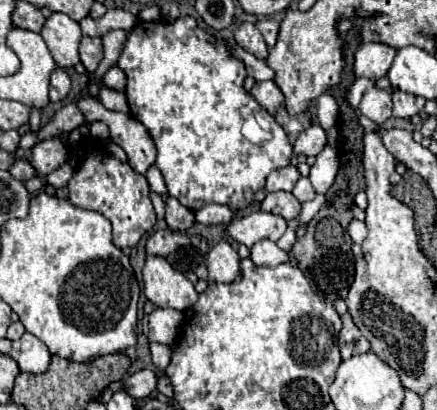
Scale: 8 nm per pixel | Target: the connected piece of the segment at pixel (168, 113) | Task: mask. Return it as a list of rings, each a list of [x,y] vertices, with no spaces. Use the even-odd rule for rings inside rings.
[[[178,17],[174,23],[138,21],[128,35],[118,67],[128,77],[126,99],[130,113],[150,131],[156,143],[156,167],[162,171],[168,195],[176,197],[184,207],[198,211],[206,203],[220,203],[232,209],[242,209],[252,201],[252,187],[264,187],[266,177],[274,169],[290,165],[292,145],[284,129],[264,107],[254,101],[250,93],[244,91],[244,63],[232,57],[232,53],[218,43],[216,35],[198,27],[194,17]],[[248,115],[254,115],[258,123],[272,133],[270,141],[264,141],[264,145],[254,145],[242,135],[240,129]]]

